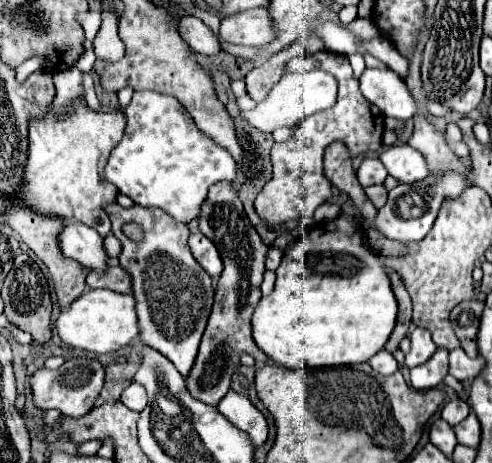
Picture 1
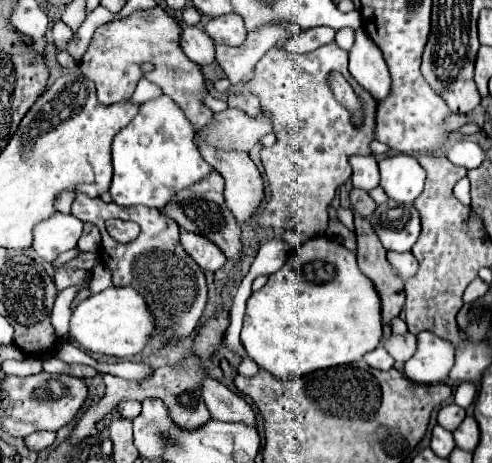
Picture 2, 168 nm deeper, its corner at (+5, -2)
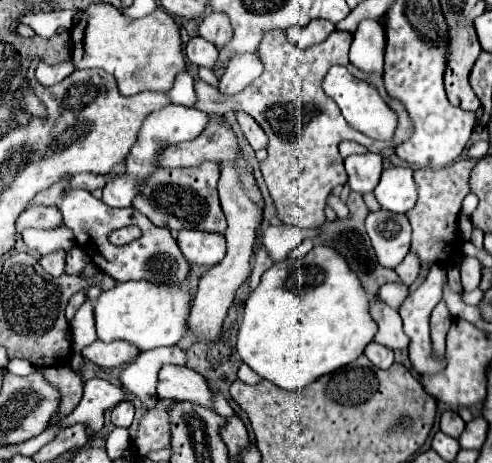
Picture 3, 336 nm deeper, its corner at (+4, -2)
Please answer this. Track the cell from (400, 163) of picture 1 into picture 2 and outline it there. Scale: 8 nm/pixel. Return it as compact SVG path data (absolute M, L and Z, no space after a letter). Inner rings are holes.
M398 154L392 158L382 158L378 164L380 186L386 190L388 198L394 198L398 204L408 204L420 196L426 172L414 156Z

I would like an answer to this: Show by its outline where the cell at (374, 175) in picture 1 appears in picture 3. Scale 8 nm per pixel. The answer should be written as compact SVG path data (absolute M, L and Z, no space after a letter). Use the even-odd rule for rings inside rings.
M373 152L355 154L355 156L345 158L345 170L349 178L347 184L351 186L351 190L359 194L373 192L383 172L383 158Z

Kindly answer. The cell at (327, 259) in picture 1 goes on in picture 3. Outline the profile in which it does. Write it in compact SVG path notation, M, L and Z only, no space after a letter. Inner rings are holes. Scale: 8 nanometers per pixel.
M315 246L303 260L287 258L273 264L263 276L261 284L251 292L243 304L243 320L237 332L237 352L241 360L251 366L261 378L285 390L301 390L317 378L351 364L363 354L363 348L377 334L377 324L369 316L369 298L359 284L359 278L347 268L347 262L333 248Z

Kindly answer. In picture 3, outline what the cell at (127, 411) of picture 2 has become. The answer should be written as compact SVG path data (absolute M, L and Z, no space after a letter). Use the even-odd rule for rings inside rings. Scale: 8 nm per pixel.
M119 402L113 412L111 412L111 422L113 426L121 426L121 428L129 428L131 422L133 422L133 414L135 414L135 408L131 402Z

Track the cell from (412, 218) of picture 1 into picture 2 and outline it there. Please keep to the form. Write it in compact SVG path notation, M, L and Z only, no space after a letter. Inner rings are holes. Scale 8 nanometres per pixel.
M386 200L380 204L370 220L386 250L408 252L420 236L420 212L412 204L396 204Z

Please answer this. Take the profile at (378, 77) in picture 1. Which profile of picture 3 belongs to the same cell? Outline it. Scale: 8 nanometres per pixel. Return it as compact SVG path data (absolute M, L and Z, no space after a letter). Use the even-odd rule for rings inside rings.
M361 20L349 50L349 60L363 72L383 72L385 30L377 20Z

